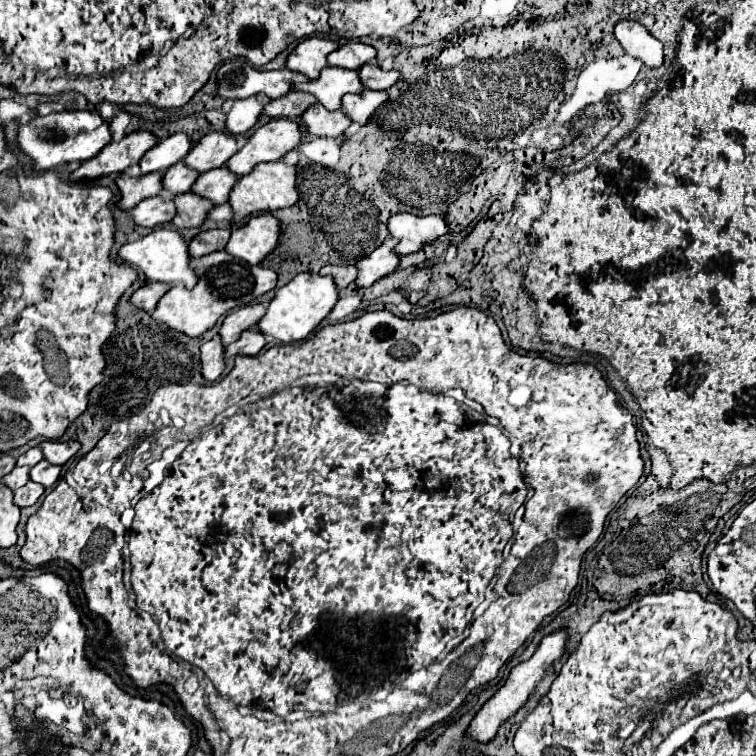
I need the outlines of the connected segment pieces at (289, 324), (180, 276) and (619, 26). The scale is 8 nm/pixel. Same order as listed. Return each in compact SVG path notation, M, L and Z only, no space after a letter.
M299 273L293 281L289 281L285 287L281 287L275 293L265 317L261 319L261 323L257 327L267 337L275 337L281 343L303 341L331 313L337 299L339 299L339 291L337 291L331 275L321 277L321 275L311 275L311 273Z
M159 227L151 231L147 237L141 237L133 243L121 247L119 257L131 265L137 265L149 281L165 281L165 283L183 283L185 287L195 287L199 275L189 267L189 251L183 235L173 227Z
M623 19L615 23L613 35L625 49L635 59L641 59L647 67L661 67L663 65L663 45L657 41L639 21Z

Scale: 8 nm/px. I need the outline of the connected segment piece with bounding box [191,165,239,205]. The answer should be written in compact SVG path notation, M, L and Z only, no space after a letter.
M223 165L219 169L201 173L191 191L211 199L215 205L223 205L229 201L229 193L237 181L239 181L239 175L235 175L233 171L229 171L227 165Z

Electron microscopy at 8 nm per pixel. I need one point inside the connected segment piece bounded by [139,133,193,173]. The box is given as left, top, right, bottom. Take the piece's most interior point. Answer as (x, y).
(169, 151)

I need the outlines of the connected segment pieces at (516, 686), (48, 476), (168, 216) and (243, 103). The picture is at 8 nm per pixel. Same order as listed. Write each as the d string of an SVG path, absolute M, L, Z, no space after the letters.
M557 631L557 633L551 633L547 637L543 637L539 649L535 651L535 655L523 663L519 663L517 667L511 669L511 675L507 677L505 685L483 705L483 709L475 715L469 731L467 731L467 737L475 739L475 741L489 741L497 735L497 729L511 717L515 715L515 711L519 711L523 707L523 703L529 699L531 691L535 689L535 685L547 675L547 669L563 655L563 649L565 649L565 643L567 643L567 633L565 631Z
M43 459L39 465L35 465L31 469L29 475L31 475L31 481L35 481L35 483L39 483L39 485L43 485L43 487L49 489L49 487L53 487L57 483L59 473L61 473L61 467L45 463L45 459Z
M149 197L141 201L137 207L131 209L133 221L141 227L159 227L165 223L171 223L175 217L175 203L173 199L163 197Z
M253 95L235 101L233 109L227 113L227 131L249 131L269 101L267 95Z

